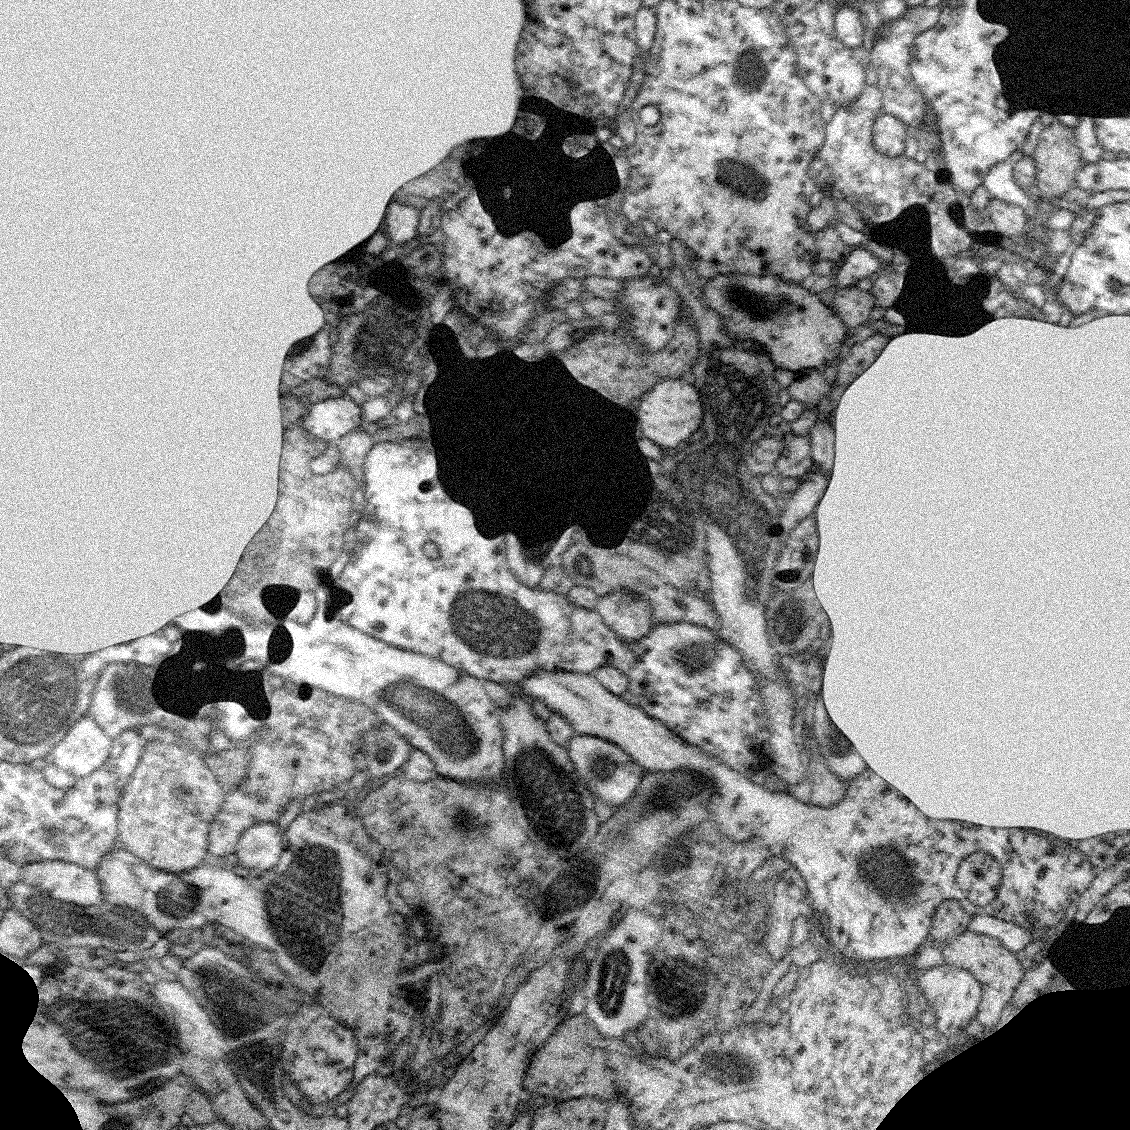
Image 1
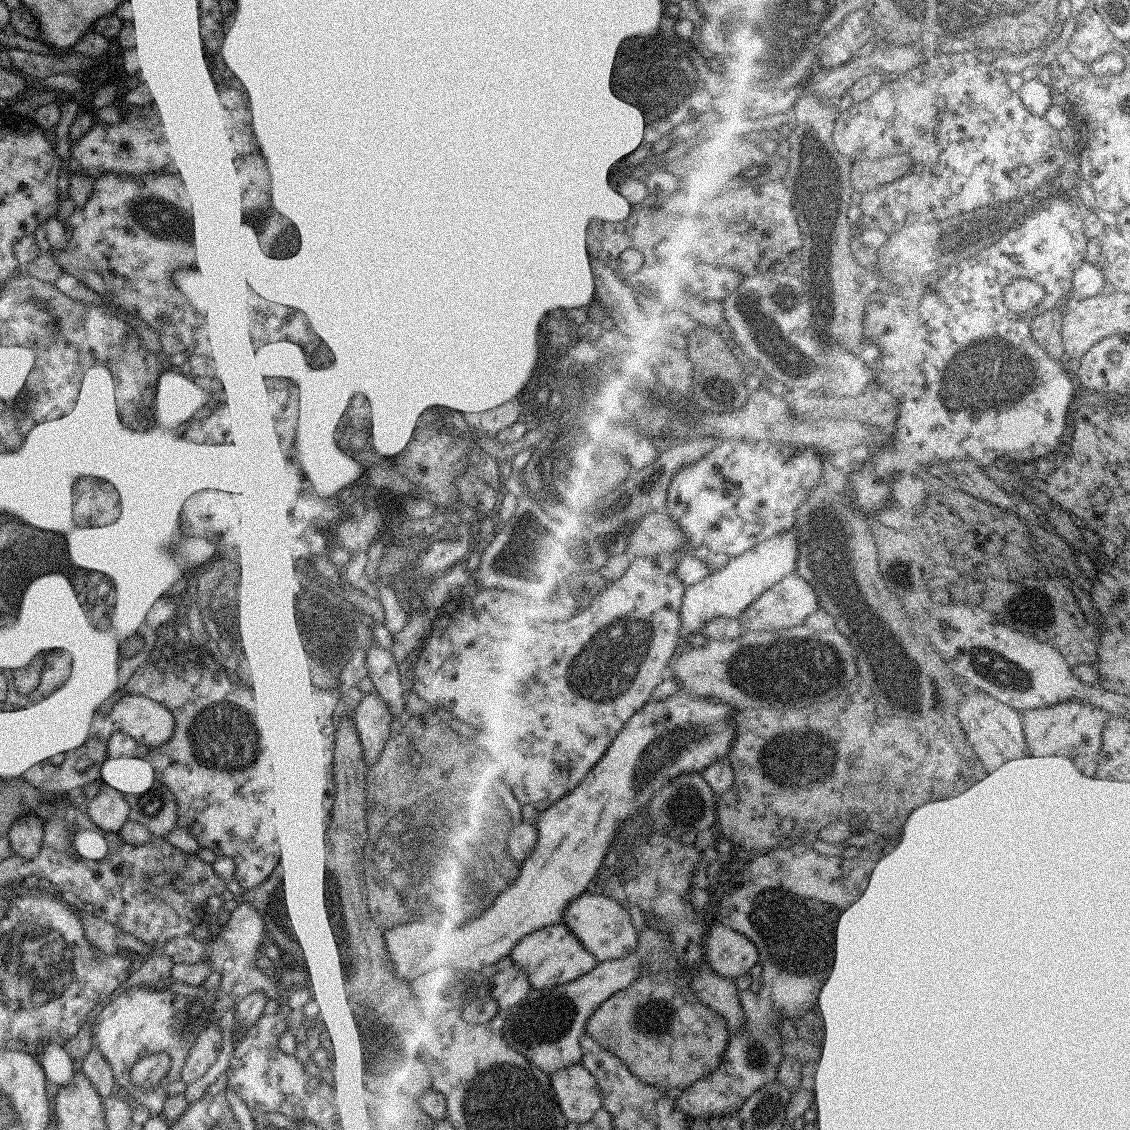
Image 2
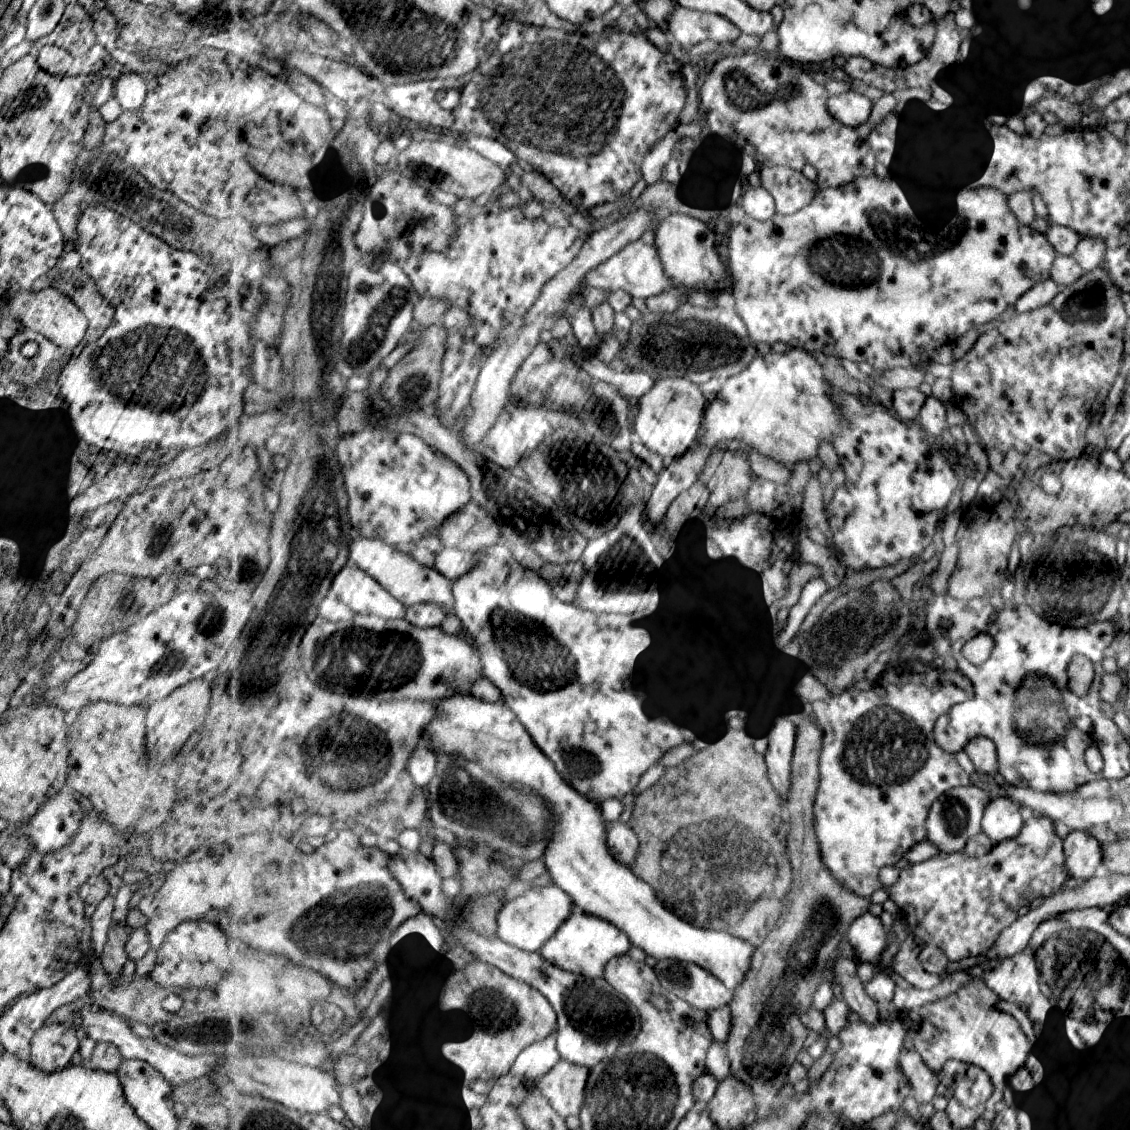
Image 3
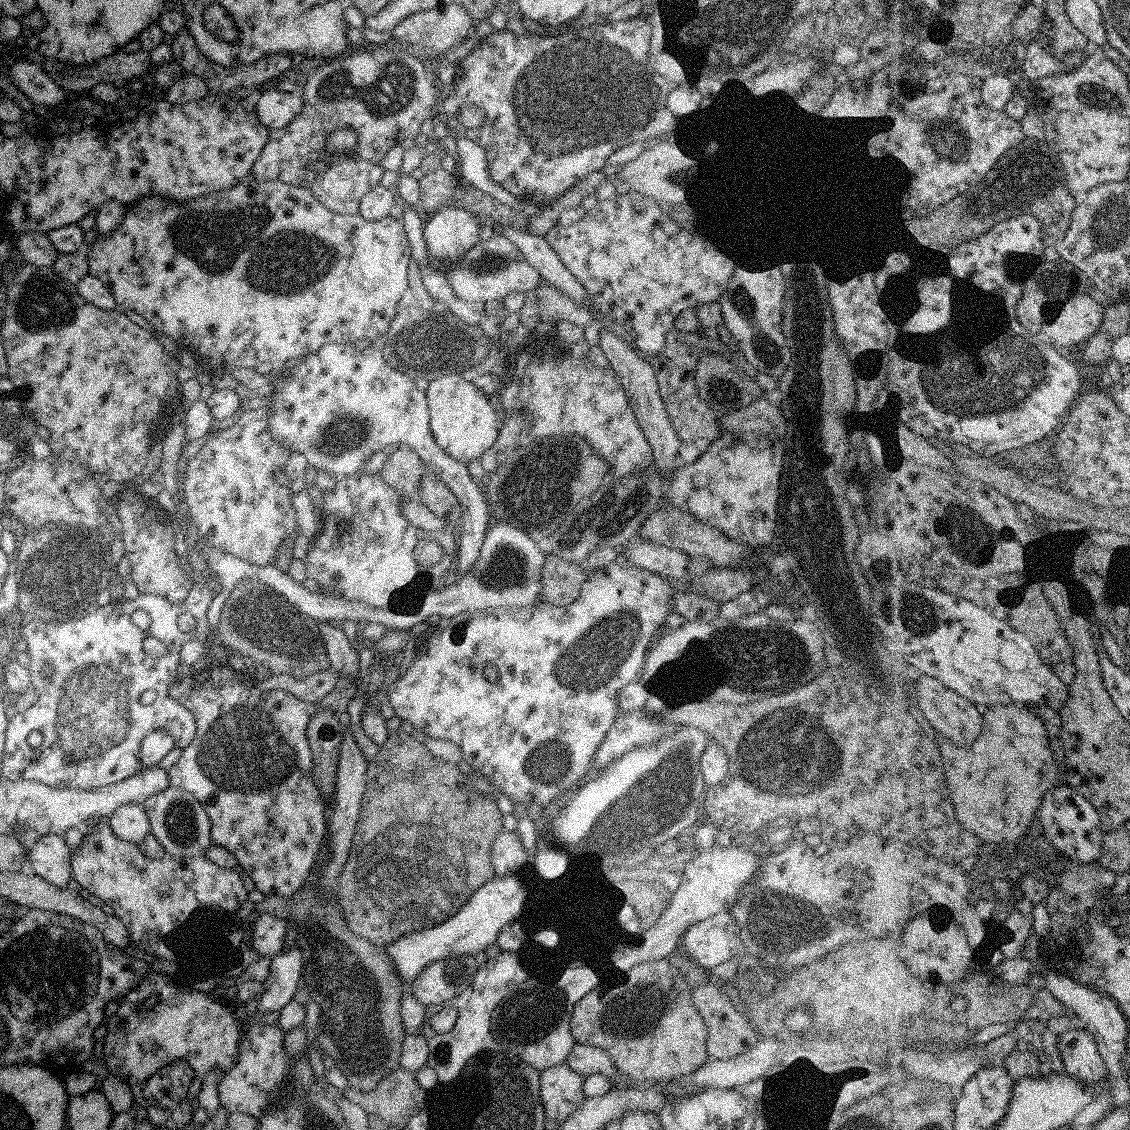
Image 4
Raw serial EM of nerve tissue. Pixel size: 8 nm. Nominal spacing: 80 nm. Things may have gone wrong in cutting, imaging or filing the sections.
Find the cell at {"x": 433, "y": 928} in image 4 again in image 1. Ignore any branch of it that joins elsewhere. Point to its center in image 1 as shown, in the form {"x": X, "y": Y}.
{"x": 445, "y": 711}

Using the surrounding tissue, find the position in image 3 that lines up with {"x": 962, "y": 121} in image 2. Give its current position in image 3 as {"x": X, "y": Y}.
{"x": 200, "y": 116}

